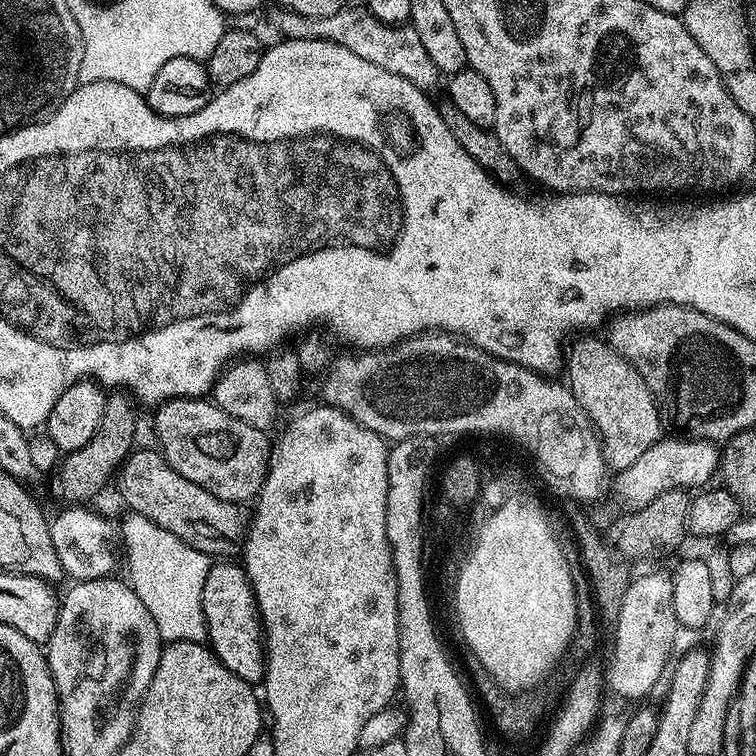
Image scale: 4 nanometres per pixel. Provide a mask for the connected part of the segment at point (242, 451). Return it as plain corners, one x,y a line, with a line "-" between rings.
173,398
164,401
155,409
156,412
156,440
159,451
182,478
190,478
202,490
214,494
214,498
222,498
231,504
243,505
244,500
251,501
260,495
260,487
268,477
268,464
270,461
270,440
266,437
265,429
255,428
221,408
219,404
208,398

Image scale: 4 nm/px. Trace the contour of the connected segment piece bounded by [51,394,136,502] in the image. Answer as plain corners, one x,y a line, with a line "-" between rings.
124,394
109,395
102,406
102,419
98,422
98,430
94,430
94,438
90,438
82,450
69,452
59,461
51,477
52,488
56,495
68,500
64,502
92,502
88,500
94,499
107,486
108,479
117,475
118,469
133,451
136,414
127,399
129,397

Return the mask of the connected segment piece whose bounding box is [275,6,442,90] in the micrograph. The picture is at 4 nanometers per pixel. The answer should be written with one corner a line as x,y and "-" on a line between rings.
349,6
326,18
310,18
287,10
280,10
275,14
276,28
281,32
281,37
289,40
329,40
338,46
346,46
346,50
358,54
358,58
366,58
366,62
374,62
374,66
382,66
382,70
398,74
398,78
406,78
406,82
416,88
432,90
439,80
441,83
442,73
438,66
434,66
434,62
430,62
430,54
426,54
418,34
407,22
387,24
363,6

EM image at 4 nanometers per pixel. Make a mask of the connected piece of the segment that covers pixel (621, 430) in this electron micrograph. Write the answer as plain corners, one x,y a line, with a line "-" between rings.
580,340
572,349
567,349
566,386
596,430
605,465
619,470
634,466
645,450
662,439
662,421
660,408
642,374
638,374
622,354
615,352
611,344
600,340

